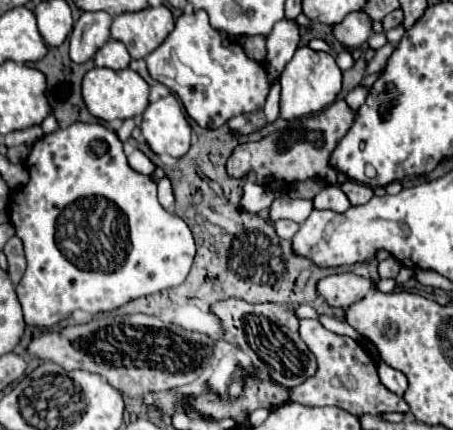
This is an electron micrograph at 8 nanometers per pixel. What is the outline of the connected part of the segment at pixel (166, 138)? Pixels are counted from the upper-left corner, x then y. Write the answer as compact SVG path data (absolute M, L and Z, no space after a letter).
M169 94L149 104L143 112L141 132L149 148L161 156L181 158L191 144L191 126L179 106L179 100Z

